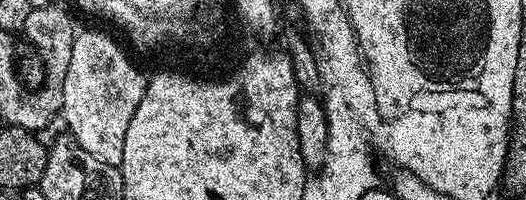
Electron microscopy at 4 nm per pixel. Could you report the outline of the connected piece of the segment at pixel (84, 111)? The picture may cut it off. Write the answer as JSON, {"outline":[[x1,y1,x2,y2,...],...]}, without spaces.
{"outline":[[80,30,77,33,72,51,70,52,70,68,66,68,66,80,64,81,64,104,62,109,62,119,68,125,67,133,76,139,78,145,86,148,86,152,90,152,90,156,98,156,98,160,102,160,106,164,119,168,122,164,122,148,126,144,126,128,130,128,130,120,134,120,134,112,138,112,138,104,142,104,142,96,146,85,145,75,140,75,140,70,124,55,124,50,111,38,108,34,99,34,96,30]]}

